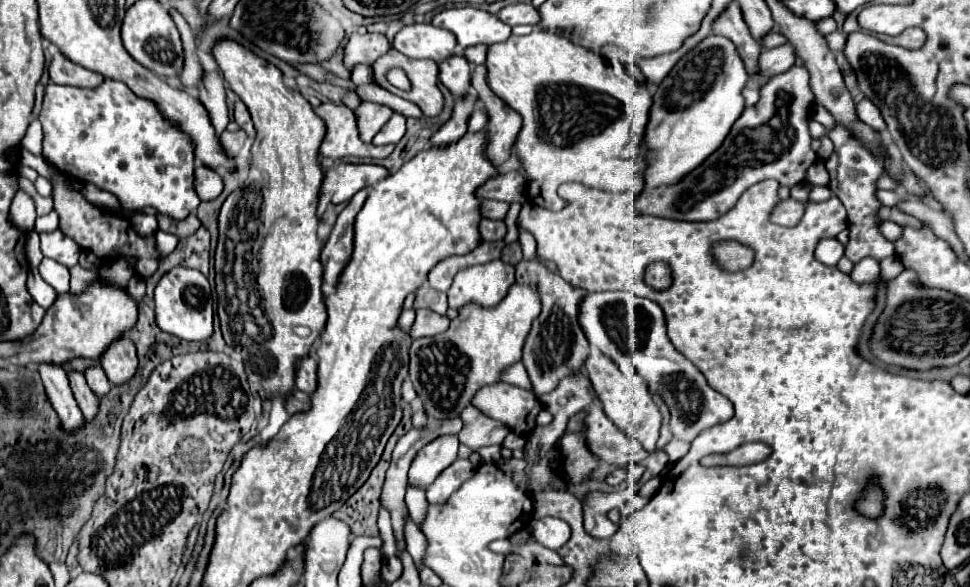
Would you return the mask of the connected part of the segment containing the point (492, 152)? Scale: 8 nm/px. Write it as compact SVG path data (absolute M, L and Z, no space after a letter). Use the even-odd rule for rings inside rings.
M475 65L471 73L471 85L479 93L479 101L483 103L485 111L489 113L487 123L487 157L499 167L503 161L511 157L517 133L521 129L521 115L513 111L507 103L503 103L487 85L487 71L485 65Z

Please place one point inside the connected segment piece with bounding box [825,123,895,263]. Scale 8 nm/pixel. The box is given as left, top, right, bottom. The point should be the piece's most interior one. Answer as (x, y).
(853, 170)

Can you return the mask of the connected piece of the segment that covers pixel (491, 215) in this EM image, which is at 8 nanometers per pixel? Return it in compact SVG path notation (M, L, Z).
M489 199L487 203L483 203L481 211L483 211L483 217L487 217L487 219L505 219L507 209L509 209L509 203Z

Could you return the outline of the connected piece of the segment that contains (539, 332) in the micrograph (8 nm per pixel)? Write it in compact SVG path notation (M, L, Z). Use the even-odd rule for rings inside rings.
M521 261L521 263L517 263L515 269L517 269L517 273L515 273L517 283L535 285L541 305L543 305L541 315L535 319L531 333L525 341L523 365L529 373L533 391L551 393L563 377L577 373L589 355L589 341L585 339L585 333L581 331L579 319L577 319L577 307L581 305L581 295L589 295L589 291L565 283L565 279L561 279L561 275L549 271L539 261Z

